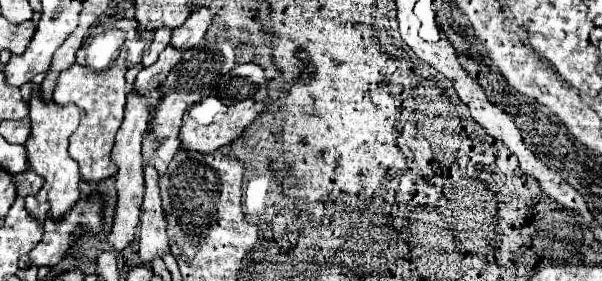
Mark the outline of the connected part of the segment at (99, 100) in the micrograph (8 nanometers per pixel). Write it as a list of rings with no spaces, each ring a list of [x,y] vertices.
[[[120,52],[114,64],[108,70],[94,72],[80,64],[74,64],[70,70],[64,70],[54,88],[54,102],[76,104],[80,108],[80,126],[70,136],[70,156],[80,164],[80,176],[84,182],[102,182],[116,174],[116,166],[110,162],[110,150],[114,144],[114,136],[124,120],[124,104],[126,104],[126,52]]]

